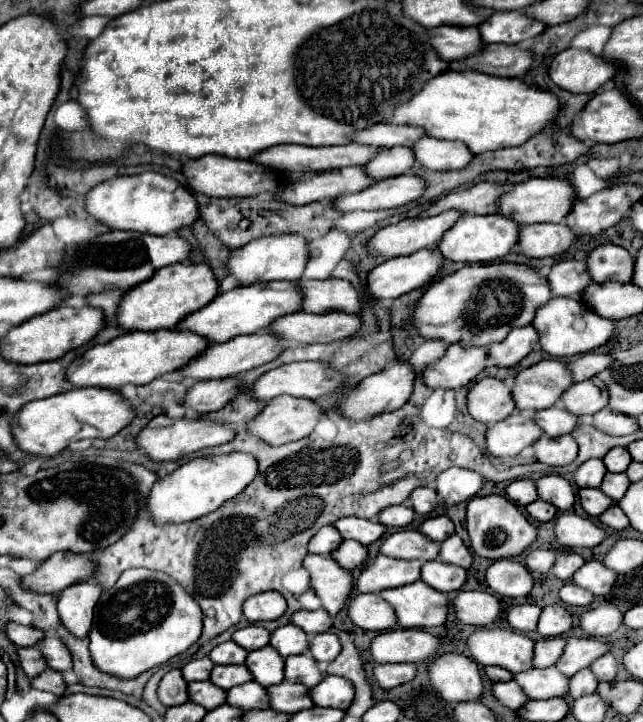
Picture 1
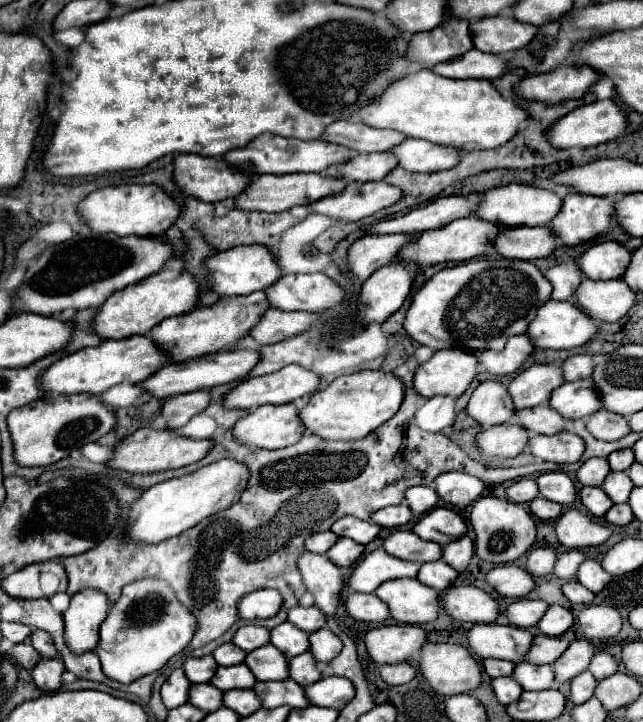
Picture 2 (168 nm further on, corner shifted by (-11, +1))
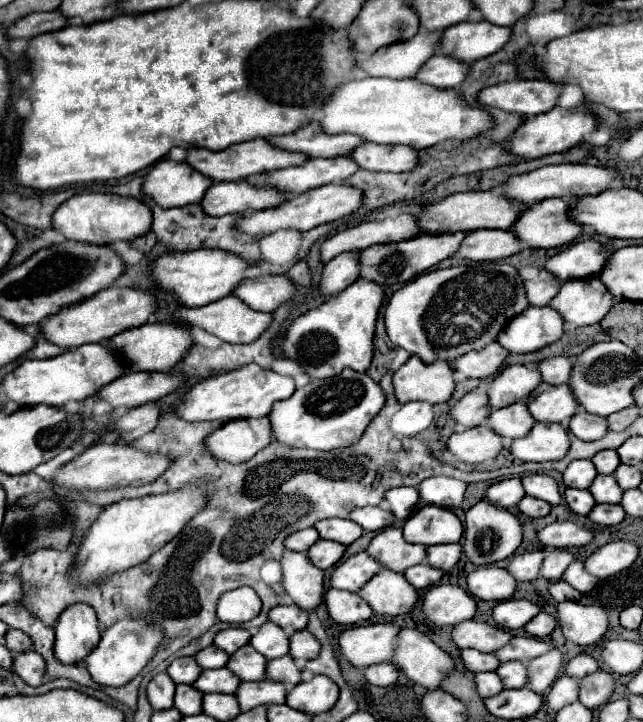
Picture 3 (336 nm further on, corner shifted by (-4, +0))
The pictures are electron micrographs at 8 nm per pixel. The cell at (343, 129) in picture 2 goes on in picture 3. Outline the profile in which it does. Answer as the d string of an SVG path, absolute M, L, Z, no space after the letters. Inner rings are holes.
M312 122L294 134L276 136L268 142L292 152L304 152L310 158L336 158L354 152L364 144L364 138L356 134L326 134L320 122Z

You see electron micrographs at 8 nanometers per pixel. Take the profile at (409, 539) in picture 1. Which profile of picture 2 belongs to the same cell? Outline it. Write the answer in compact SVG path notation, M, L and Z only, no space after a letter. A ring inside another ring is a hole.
M393 531L385 541L383 549L403 561L413 563L427 563L441 559L441 545L433 541L423 541L411 531Z

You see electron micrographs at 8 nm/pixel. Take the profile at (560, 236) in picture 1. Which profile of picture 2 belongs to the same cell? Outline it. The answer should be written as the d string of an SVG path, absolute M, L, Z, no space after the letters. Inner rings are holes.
M507 227L493 241L493 249L507 259L549 257L557 247L549 227Z

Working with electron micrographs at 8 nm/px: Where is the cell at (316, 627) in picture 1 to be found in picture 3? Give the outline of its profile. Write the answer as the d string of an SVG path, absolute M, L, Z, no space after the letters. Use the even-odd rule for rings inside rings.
M292 604L292 606L276 606L270 610L270 622L278 624L280 628L284 628L286 632L298 632L304 630L308 626L308 612L302 610L300 606Z

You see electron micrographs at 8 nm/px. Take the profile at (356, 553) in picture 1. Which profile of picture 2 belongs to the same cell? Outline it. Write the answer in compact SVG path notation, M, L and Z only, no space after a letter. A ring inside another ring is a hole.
M341 537L331 551L327 551L327 557L337 565L337 567L351 567L363 553L363 545L355 543L353 539Z

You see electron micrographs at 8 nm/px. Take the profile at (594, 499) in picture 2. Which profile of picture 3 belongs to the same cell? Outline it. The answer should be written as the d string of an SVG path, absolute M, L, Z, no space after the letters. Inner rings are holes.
M566 488L564 498L566 498L570 510L576 512L576 514L582 514L582 516L588 516L588 512L596 506L596 500L594 500L594 496L590 494L590 490Z

